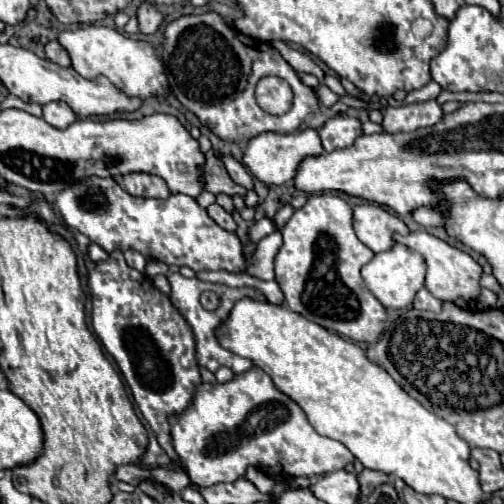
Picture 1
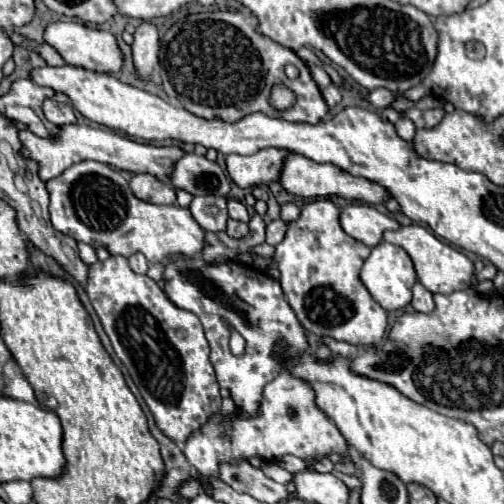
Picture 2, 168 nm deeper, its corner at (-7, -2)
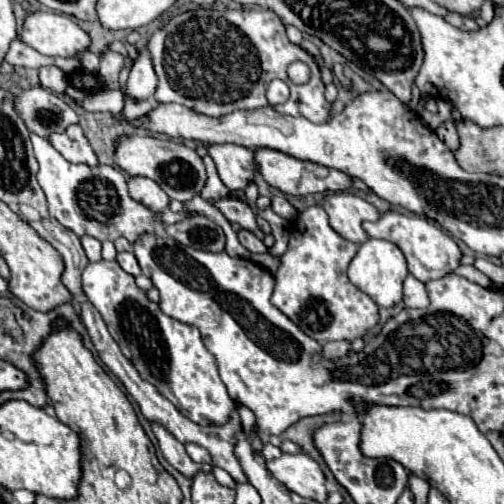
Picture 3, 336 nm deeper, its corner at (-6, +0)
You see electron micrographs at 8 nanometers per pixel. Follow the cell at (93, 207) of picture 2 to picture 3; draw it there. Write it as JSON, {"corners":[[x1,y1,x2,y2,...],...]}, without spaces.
{"corners":[[32,134,30,138,34,144,34,156,40,164,38,184,46,194,48,212,62,226,70,228,76,236,88,234,98,238,100,242,104,240,114,242,118,236,124,236,130,242,134,242,138,234,144,232,154,234,162,226,148,206,142,206,140,202,130,198,126,176,118,168,110,166,90,168,86,164,66,162,66,158,62,158,46,138,38,138,36,134]]}

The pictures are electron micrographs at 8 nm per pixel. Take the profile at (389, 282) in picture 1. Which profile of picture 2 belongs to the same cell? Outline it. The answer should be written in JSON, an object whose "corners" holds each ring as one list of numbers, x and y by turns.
{"corners":[[381,242,379,246,371,250,371,256,365,260,363,270,361,270,361,280,365,288,369,290,369,294,389,312,389,310,401,310,407,304,411,304,413,286,417,282,417,272,415,272,413,260,403,248,389,244,389,242]]}

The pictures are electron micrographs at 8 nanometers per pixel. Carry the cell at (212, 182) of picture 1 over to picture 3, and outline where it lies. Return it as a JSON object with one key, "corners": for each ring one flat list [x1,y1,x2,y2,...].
{"corners":[[118,136,116,150,114,150,114,162,120,170,124,170,128,176,144,176,154,180,170,198,186,202,192,196,196,196,204,184,206,184,206,170,202,164,202,158,188,146,174,142,174,140,162,140,152,136]]}

